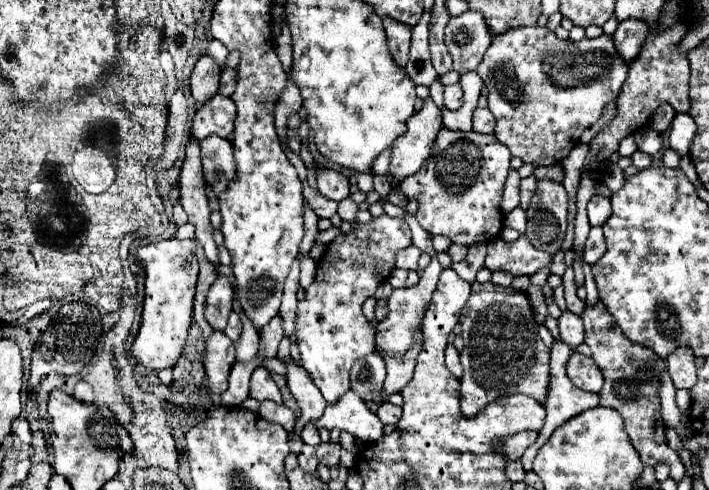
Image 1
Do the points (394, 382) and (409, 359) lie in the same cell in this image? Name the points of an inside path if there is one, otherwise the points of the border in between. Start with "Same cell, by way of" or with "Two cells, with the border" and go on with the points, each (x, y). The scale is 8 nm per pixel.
Same cell, by way of (399, 371)

